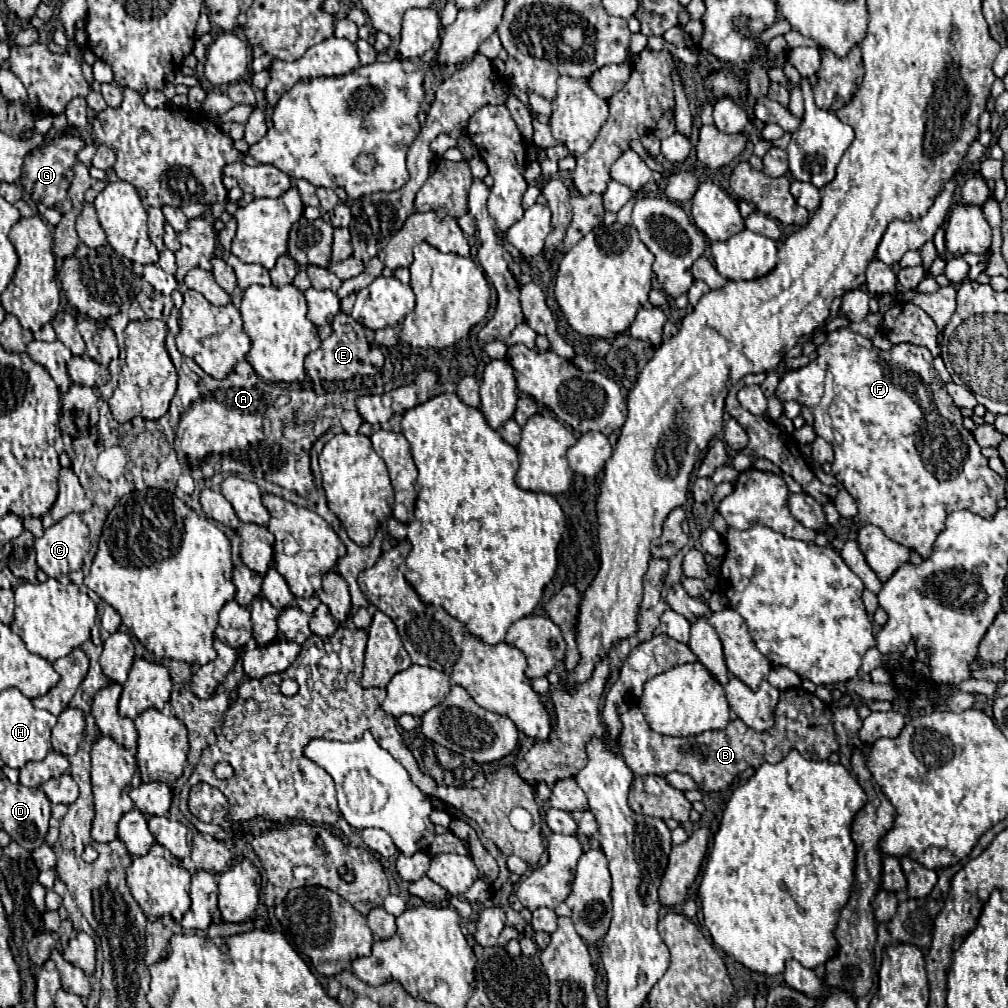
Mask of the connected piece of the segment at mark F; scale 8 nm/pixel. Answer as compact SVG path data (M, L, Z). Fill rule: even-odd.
M838 329L838 331L828 333L826 343L822 343L816 353L818 353L816 365L814 365L814 361L810 361L802 369L794 369L784 373L775 390L775 395L782 402L789 400L800 401L802 405L806 405L812 411L816 435L822 437L822 439L826 439L834 447L832 475L846 487L846 491L854 497L854 501L858 505L858 515L854 517L856 525L864 527L864 525L872 523L872 525L880 527L886 533L886 537L890 537L892 541L900 543L900 545L904 545L908 549L916 549L922 557L928 557L930 551L932 551L932 545L934 545L936 537L944 531L944 521L946 521L948 513L958 511L958 509L968 509L968 511L972 511L976 515L982 515L984 519L992 519L994 517L994 513L998 511L998 501L1006 495L1006 479L1002 479L998 473L994 473L988 467L988 459L982 457L976 439L962 425L962 413L954 405L952 397L946 393L946 385L942 381L938 381L938 375L936 375L936 371L932 367L932 355L930 355L928 349L912 345L912 343L900 343L900 345L894 345L888 353L884 353L878 347L874 347L870 339L866 339L866 337L858 335L858 333L852 333L850 329ZM826 395L830 397L828 405L824 403Z

